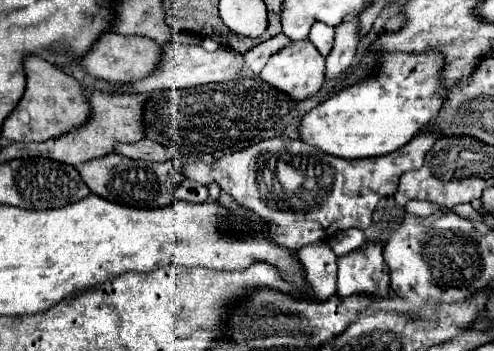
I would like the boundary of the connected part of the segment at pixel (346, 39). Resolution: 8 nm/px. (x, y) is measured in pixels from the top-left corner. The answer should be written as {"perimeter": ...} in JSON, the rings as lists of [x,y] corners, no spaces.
{"perimeter":[[[358,16],[346,18],[336,28],[334,48],[326,58],[326,78],[328,80],[338,78],[352,66],[358,42],[360,42],[360,20],[358,20]]]}

